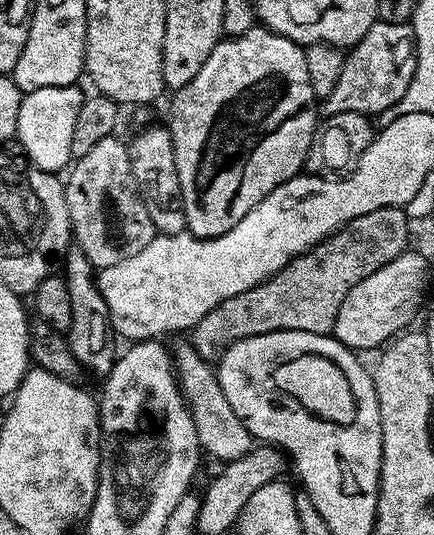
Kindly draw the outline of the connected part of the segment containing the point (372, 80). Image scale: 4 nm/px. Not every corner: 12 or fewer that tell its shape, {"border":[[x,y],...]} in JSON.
{"border":[[378,19],[347,50],[328,115],[387,114],[412,85],[411,24]]}

